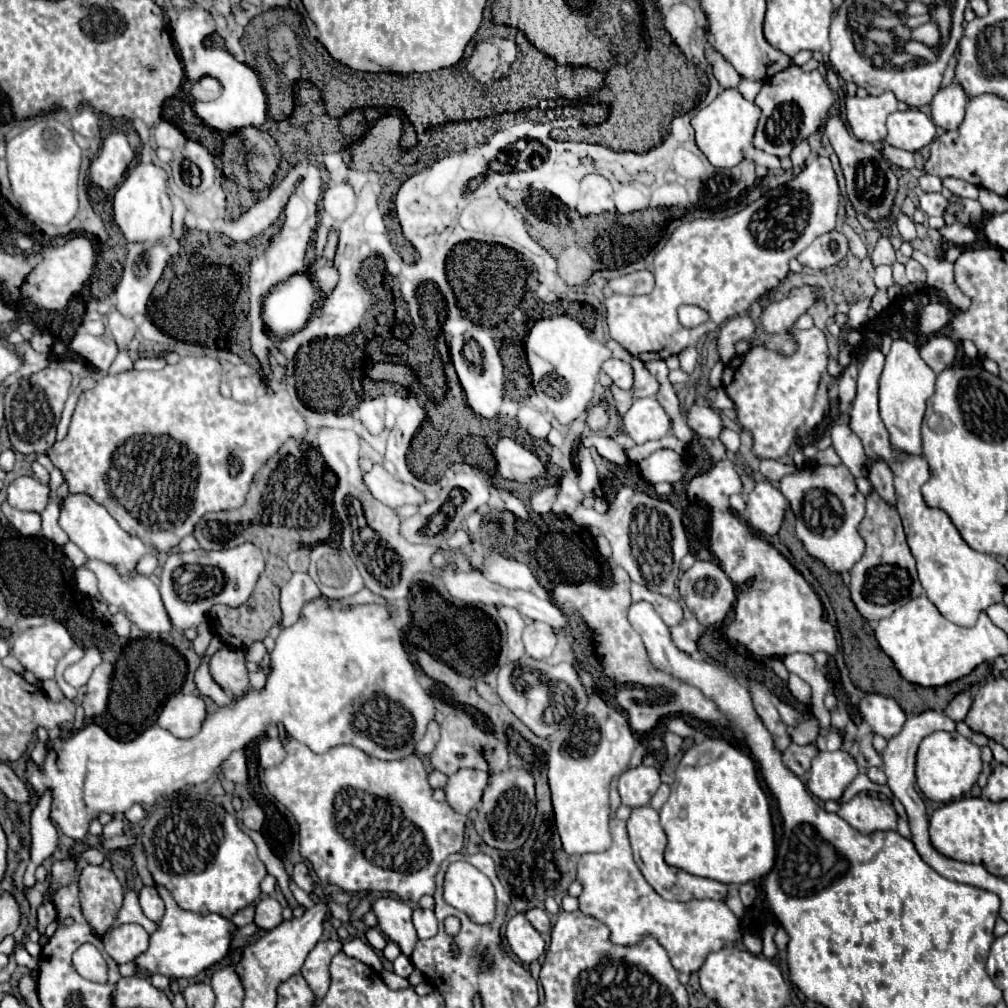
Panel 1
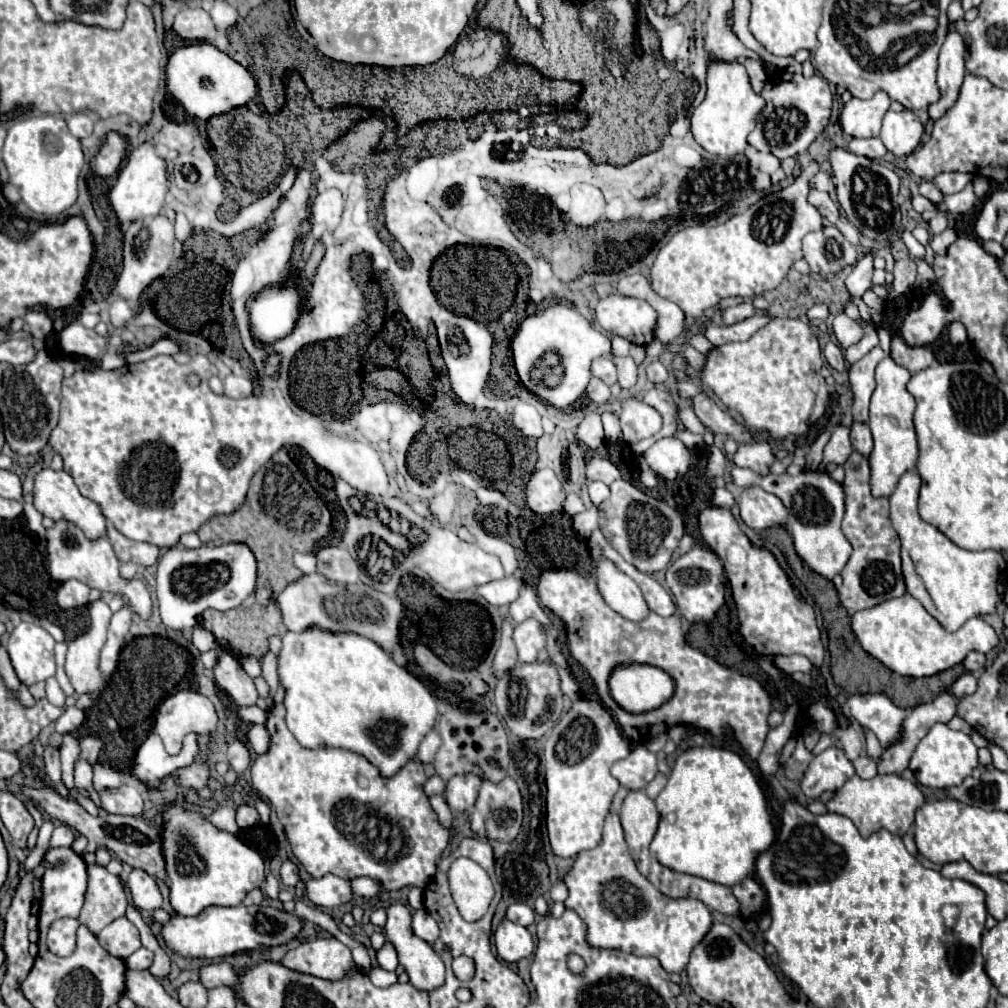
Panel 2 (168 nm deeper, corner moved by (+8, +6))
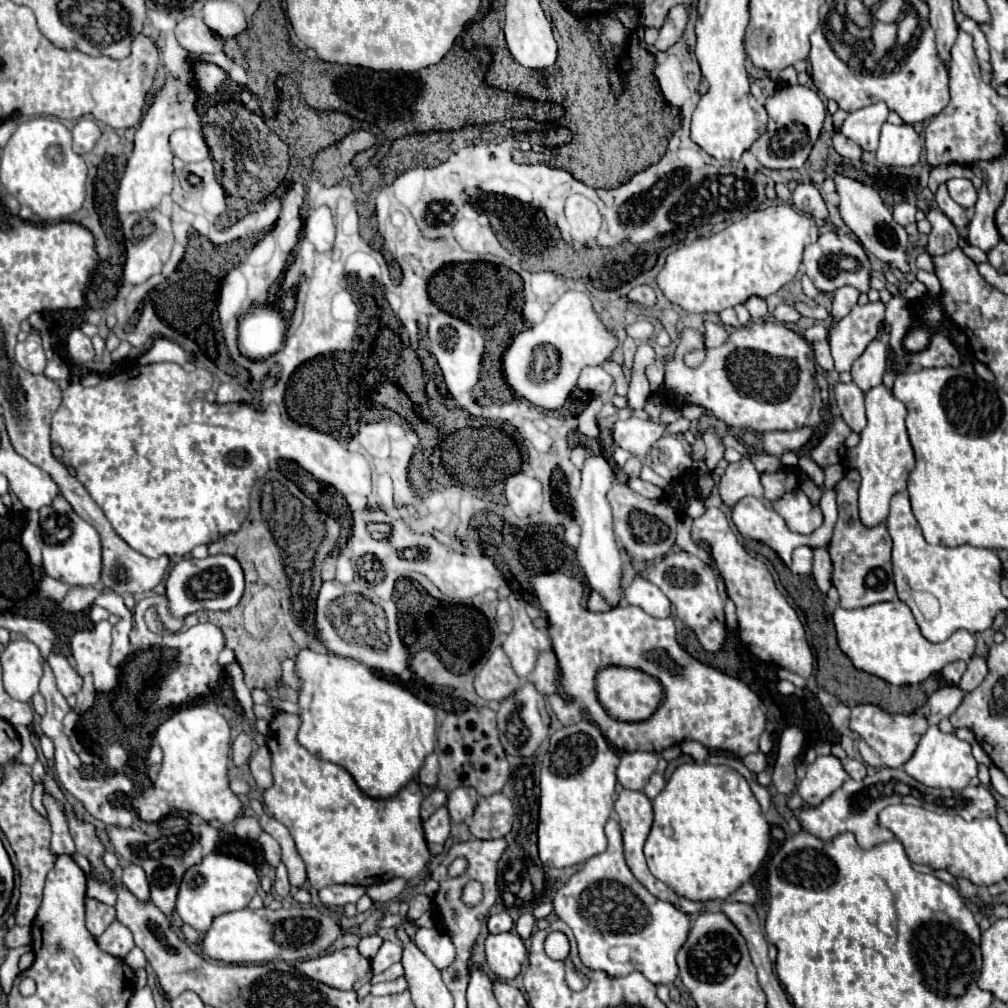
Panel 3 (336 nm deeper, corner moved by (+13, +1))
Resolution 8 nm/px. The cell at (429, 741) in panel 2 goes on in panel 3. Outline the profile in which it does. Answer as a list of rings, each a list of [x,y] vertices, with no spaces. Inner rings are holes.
[[[432,753],[432,755],[428,755],[424,759],[424,765],[422,765],[420,773],[418,773],[418,781],[422,785],[426,785],[426,787],[436,785],[436,781],[438,781],[438,757],[436,757],[436,753]]]

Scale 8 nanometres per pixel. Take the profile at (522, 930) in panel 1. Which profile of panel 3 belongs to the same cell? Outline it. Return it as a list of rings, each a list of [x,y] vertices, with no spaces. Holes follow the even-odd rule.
[[[516,931],[486,937],[486,961],[500,979],[514,979],[527,955],[524,941]]]

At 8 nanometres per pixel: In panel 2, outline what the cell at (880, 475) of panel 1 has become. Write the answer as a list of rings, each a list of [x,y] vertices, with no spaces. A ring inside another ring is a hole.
[[[853,422],[849,438],[857,452],[861,452],[863,456],[869,456],[871,448],[873,448],[873,438],[871,438],[871,430],[865,422]]]

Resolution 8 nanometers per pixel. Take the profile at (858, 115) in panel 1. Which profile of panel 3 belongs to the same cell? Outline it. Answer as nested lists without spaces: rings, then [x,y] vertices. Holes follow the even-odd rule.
[[[874,103],[848,113],[840,127],[840,133],[856,141],[864,151],[876,151],[880,127],[886,119],[888,119],[886,103]]]

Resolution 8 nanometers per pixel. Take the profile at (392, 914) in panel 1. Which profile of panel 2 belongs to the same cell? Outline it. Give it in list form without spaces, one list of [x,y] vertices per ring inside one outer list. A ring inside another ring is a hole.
[[[391,904],[387,908],[387,924],[385,924],[385,936],[387,940],[397,948],[399,954],[399,962],[405,966],[405,972],[409,974],[409,982],[423,992],[431,992],[437,990],[439,986],[443,986],[445,982],[445,964],[443,960],[435,954],[435,950],[431,948],[431,944],[427,944],[425,940],[417,938],[413,928],[411,928],[411,910],[403,904]]]

